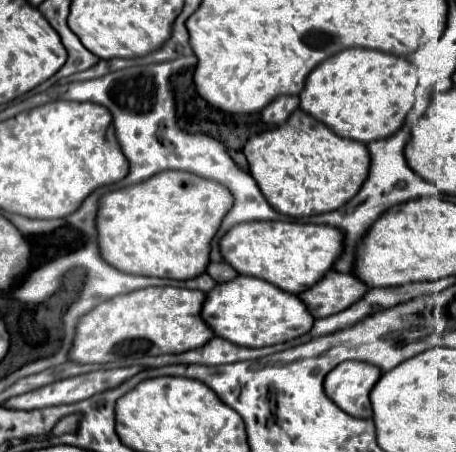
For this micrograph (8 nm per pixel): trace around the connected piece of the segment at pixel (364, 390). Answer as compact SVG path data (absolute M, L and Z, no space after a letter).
M343 361L325 377L325 393L345 413L371 419L369 393L379 381L381 369L363 361Z

